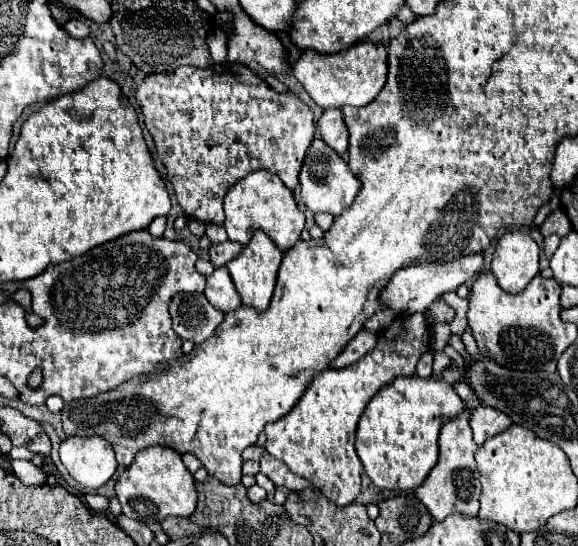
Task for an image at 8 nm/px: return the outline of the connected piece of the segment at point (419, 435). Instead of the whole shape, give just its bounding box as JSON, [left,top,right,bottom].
[355,377,463,489]

